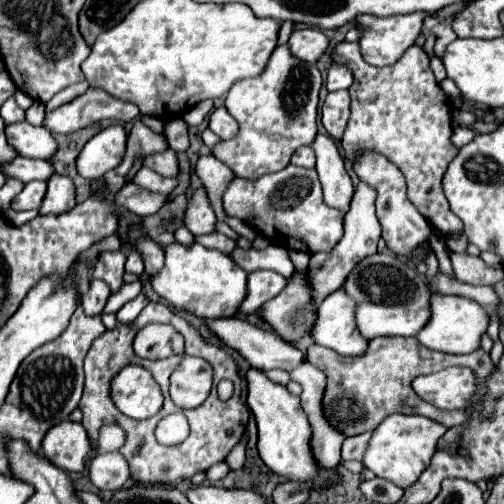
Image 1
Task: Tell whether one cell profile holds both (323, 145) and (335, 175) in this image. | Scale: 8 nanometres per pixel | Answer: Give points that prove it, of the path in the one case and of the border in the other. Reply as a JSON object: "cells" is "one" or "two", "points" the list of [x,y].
{"cells":"one","points":[[335,165]]}

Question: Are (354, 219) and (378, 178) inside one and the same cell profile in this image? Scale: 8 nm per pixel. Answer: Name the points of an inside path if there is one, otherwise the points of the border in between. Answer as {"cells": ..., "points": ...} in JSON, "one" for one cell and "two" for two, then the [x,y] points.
{"cells":"two","points":[[360,181],[369,184],[369,186],[372,186],[376,190],[376,215],[382,226],[382,237]]}

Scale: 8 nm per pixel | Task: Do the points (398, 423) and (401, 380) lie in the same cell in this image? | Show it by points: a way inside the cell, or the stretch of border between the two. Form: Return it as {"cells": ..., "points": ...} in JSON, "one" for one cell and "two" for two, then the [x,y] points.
{"cells":"two","points":[[372,433],[387,416],[392,416],[393,414],[426,416],[440,422],[448,429]]}

